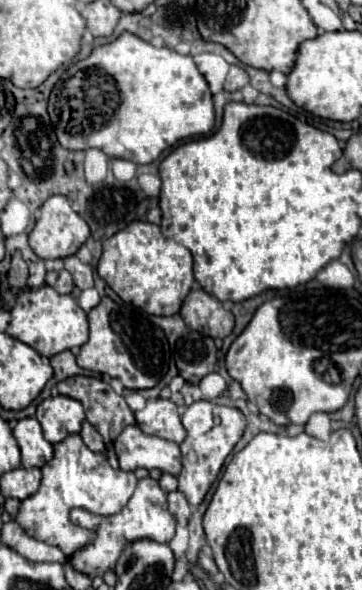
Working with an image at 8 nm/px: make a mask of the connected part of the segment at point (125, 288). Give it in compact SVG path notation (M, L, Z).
M139 220L103 242L103 256L97 272L123 302L157 316L177 314L183 298L193 286L191 252L183 244L163 238L159 226Z

